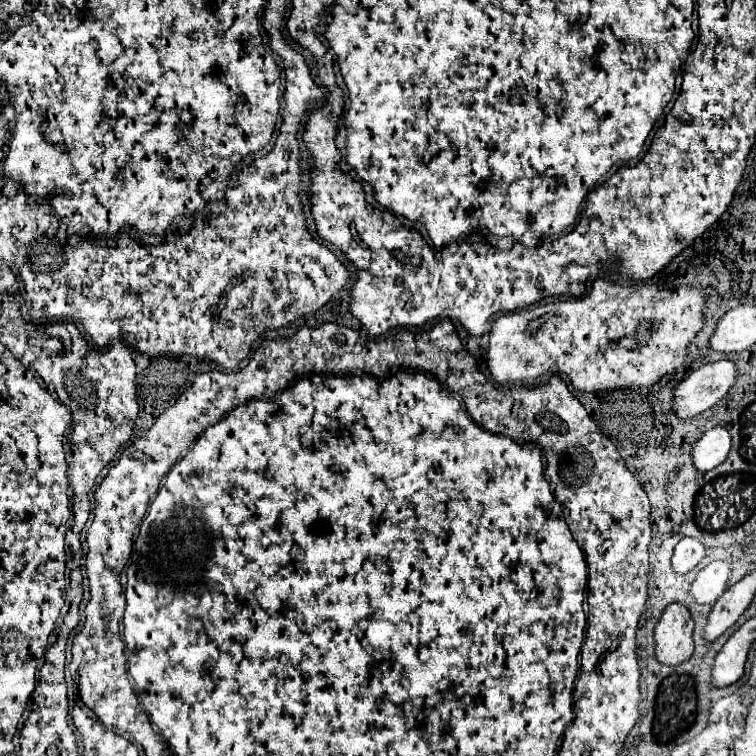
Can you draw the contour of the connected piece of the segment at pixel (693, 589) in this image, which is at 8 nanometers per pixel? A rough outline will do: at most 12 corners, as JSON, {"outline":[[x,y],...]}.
{"outline":[[712,561],[690,585],[698,605],[726,591],[730,563]]}

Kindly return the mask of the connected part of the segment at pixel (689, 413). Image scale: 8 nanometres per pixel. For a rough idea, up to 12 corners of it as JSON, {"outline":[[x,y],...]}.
{"outline":[[732,361],[692,369],[672,393],[690,419],[716,405],[736,381]]}

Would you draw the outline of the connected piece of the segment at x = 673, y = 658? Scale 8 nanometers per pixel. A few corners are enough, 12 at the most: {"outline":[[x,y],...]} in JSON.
{"outline":[[668,605],[654,629],[662,665],[688,661],[694,649],[690,611]]}

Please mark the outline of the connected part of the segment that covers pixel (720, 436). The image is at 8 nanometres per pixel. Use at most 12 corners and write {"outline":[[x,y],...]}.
{"outline":[[708,429],[692,447],[692,463],[706,473],[720,465],[732,439]]}

